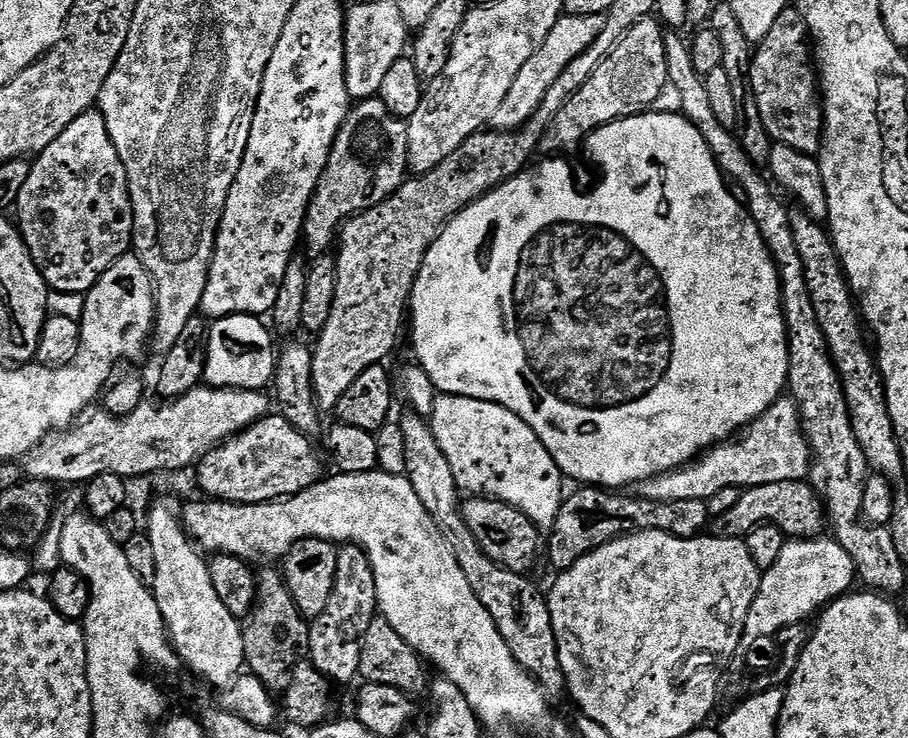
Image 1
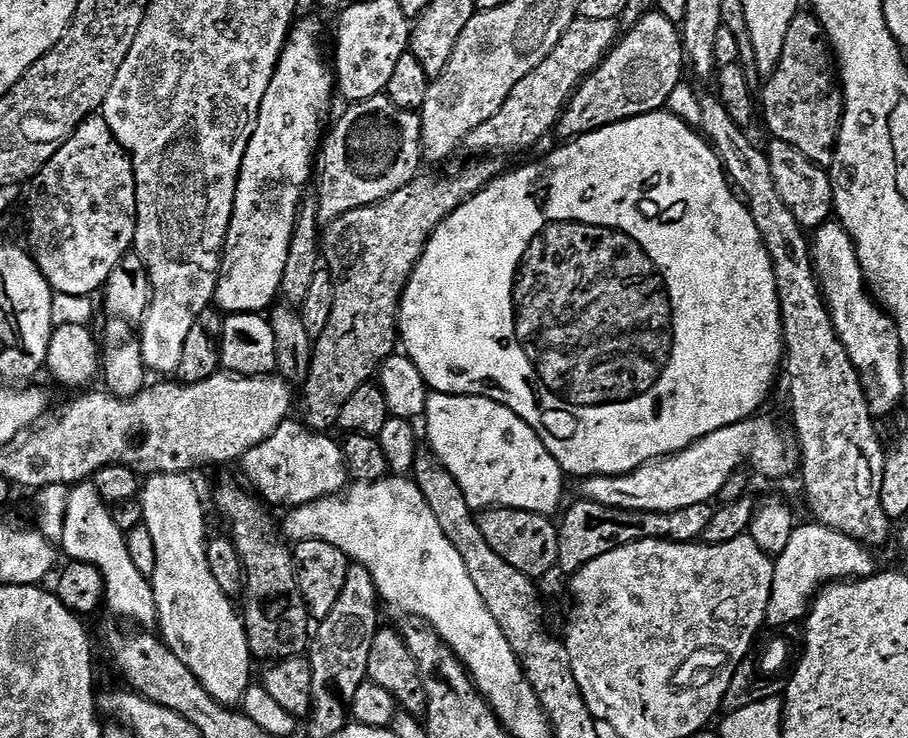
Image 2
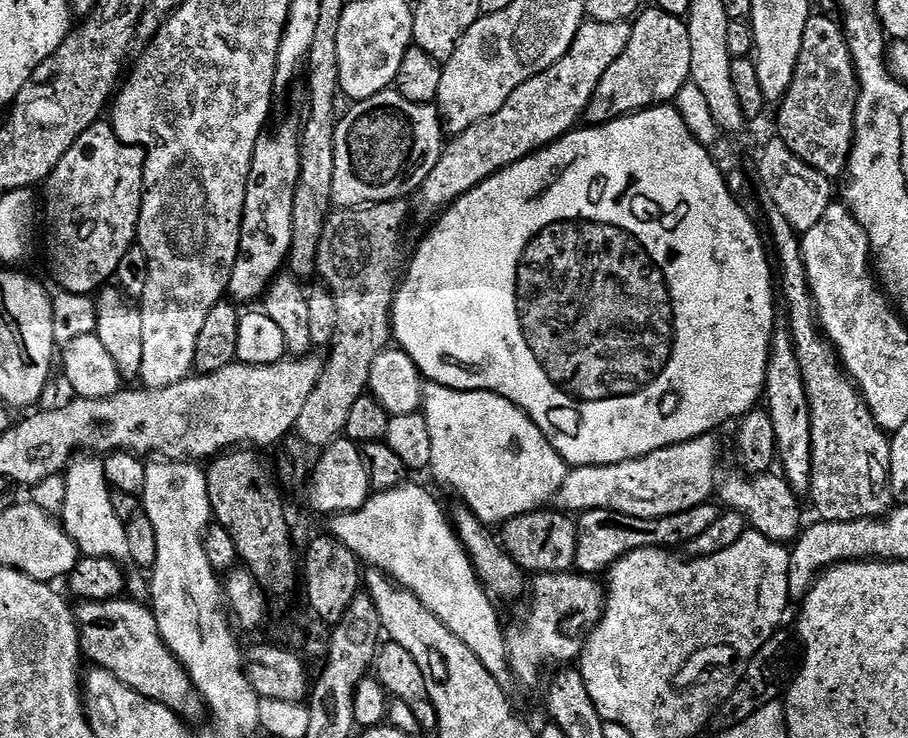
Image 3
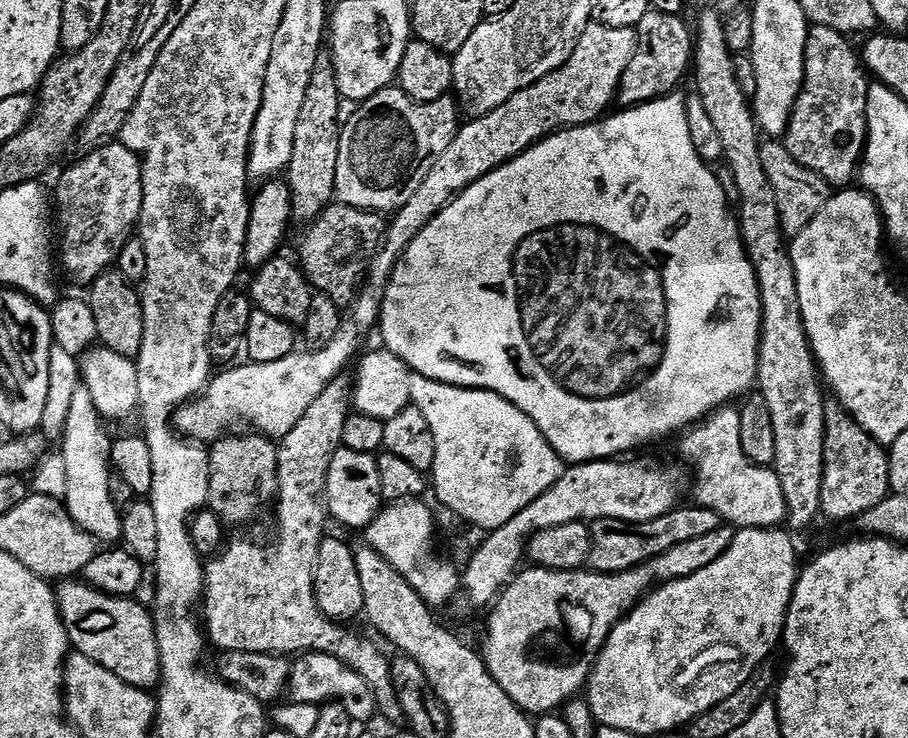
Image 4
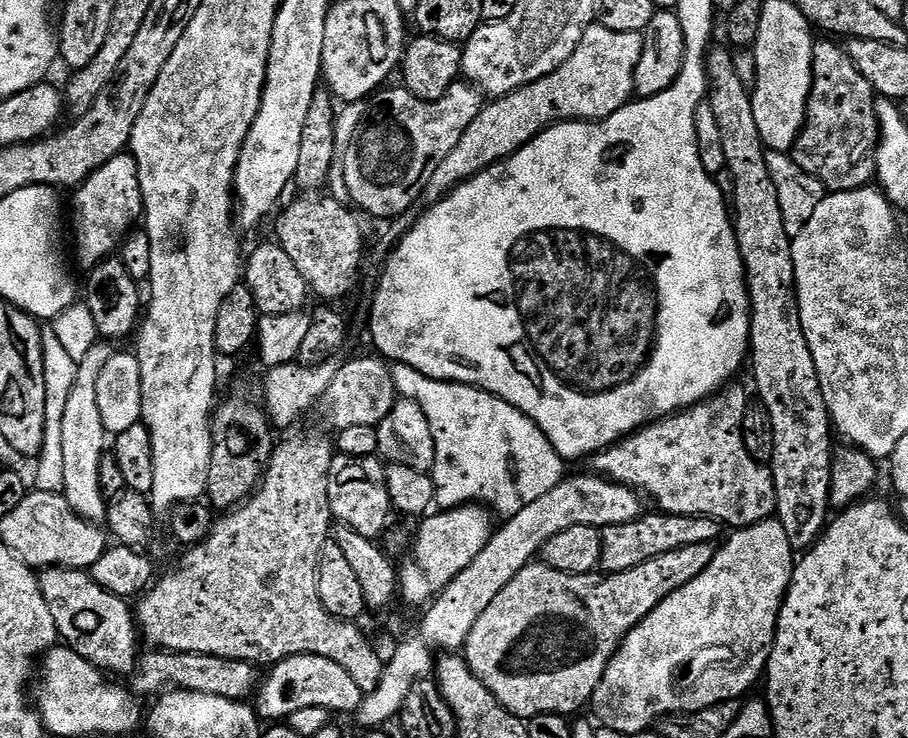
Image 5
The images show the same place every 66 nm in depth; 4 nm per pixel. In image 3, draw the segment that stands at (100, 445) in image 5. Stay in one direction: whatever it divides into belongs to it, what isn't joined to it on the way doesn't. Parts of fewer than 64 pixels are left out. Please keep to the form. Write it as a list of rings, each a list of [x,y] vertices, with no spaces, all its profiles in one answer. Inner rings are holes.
[[[96,456],[75,457],[65,471],[66,498],[60,521],[68,537],[75,542],[83,557],[108,557],[120,562],[128,559],[125,523],[116,516],[110,502],[103,461]]]

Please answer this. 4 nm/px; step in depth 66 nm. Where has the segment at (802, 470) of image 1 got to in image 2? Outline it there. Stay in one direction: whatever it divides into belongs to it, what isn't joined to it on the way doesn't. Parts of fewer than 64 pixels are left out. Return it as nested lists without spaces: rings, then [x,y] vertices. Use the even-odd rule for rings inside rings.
[[[764,414],[714,430],[686,450],[672,456],[662,456],[638,466],[633,472],[621,476],[590,476],[583,481],[579,495],[585,500],[593,500],[602,506],[635,512],[673,512],[686,510],[686,506],[698,506],[715,501],[722,486],[730,482],[732,473],[745,466],[744,460],[752,463],[752,468],[768,480],[780,480],[801,467],[800,450],[797,441],[788,436]]]

